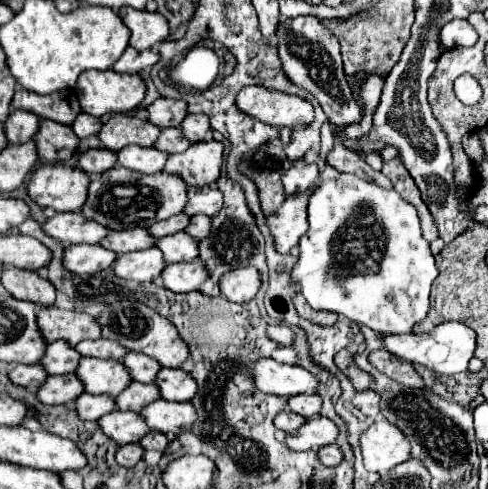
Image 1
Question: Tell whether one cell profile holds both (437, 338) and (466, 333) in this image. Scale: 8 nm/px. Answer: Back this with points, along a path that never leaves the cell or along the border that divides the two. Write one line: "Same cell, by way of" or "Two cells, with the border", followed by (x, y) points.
Same cell, by way of (452, 335)

